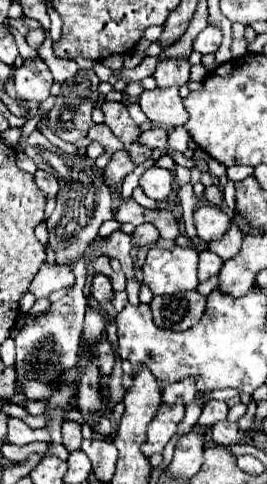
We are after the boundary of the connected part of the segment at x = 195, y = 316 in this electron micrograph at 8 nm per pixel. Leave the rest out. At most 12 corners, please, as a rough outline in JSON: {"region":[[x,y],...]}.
{"region":[[195,290],[155,296],[159,328],[183,332],[201,320],[205,296]]}

